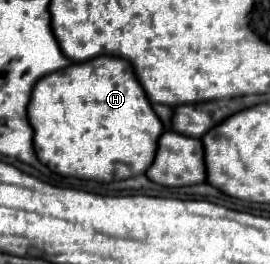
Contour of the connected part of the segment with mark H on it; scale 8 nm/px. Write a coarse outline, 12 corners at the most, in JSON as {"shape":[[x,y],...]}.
{"shape":[[97,56],[37,80],[39,162],[145,174],[163,124],[133,66]]}

